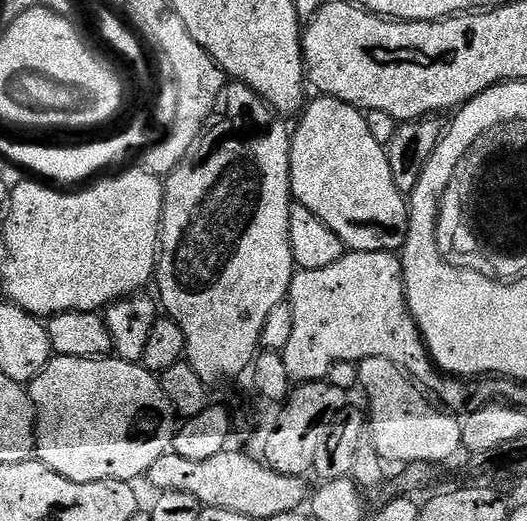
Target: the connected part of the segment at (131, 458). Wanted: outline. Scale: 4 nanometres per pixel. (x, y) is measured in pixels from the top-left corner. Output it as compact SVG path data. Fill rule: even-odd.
M55 356L29 383L29 393L35 405L38 461L74 482L121 480L134 483L135 478L142 479L154 462L169 453L175 441L177 415L169 396L165 396L162 381L138 362L127 362L118 356Z

